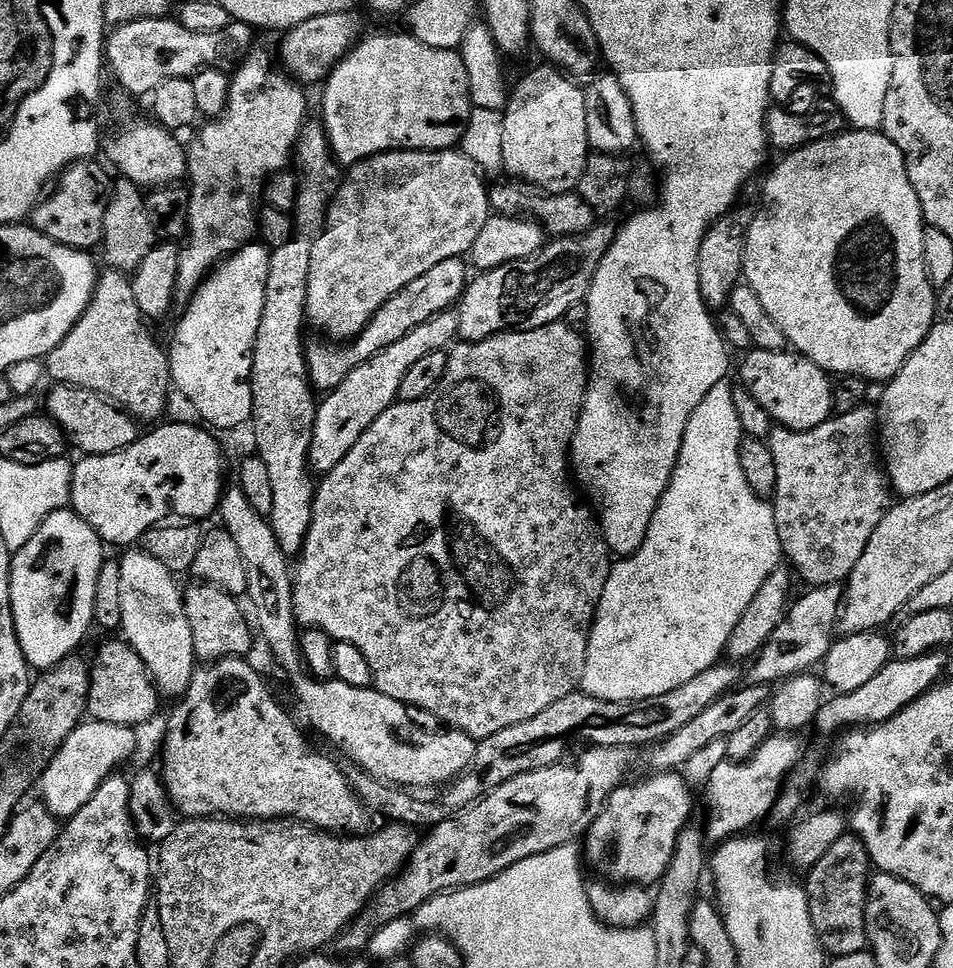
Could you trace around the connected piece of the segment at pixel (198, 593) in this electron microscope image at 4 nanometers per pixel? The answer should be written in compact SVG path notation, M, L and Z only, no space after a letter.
M192 582L189 588L183 589L183 593L186 622L190 622L190 630L194 634L197 661L215 662L249 655L247 652L252 648L254 628L249 617L248 620L244 617L244 612L236 601L239 599L233 593L203 582Z

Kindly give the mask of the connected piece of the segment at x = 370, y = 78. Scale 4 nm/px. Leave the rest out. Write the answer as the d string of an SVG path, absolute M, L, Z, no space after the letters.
M411 34L404 36L372 36L369 40L361 39L349 51L348 55L340 61L329 73L327 80L323 81L324 97L320 100L320 112L324 115L322 127L328 135L328 145L332 148L332 155L341 165L351 166L360 160L369 160L380 152L394 152L397 150L415 150L418 152L443 152L452 150L461 143L464 128L468 124L471 112L474 107L474 97L468 85L468 75L464 59L456 50L434 50L422 42L418 42Z

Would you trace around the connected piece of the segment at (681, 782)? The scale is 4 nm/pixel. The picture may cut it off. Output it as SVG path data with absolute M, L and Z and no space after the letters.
M679 771L652 774L641 784L614 789L582 840L582 856L597 877L613 885L656 886L672 864L680 833L692 816L690 784Z

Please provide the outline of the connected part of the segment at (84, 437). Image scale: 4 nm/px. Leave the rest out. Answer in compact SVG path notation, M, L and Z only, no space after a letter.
M56 384L53 389L53 392L48 396L47 415L51 416L53 422L64 431L71 447L73 449L81 448L81 453L84 456L109 456L115 452L121 452L123 448L129 448L138 438L137 421L117 407L113 401L85 388L76 388L73 384Z

